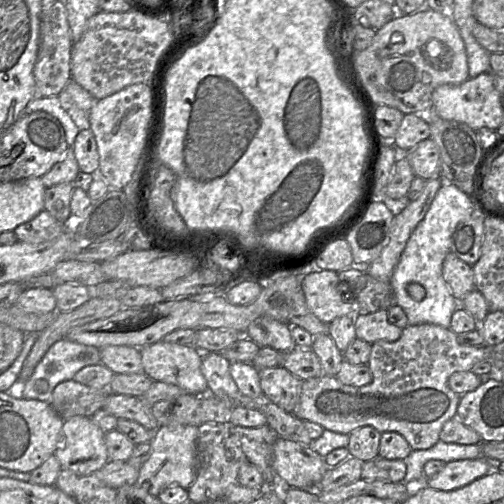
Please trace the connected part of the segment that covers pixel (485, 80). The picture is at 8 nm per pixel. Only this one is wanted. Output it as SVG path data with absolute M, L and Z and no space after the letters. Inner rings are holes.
M492 72L481 73L460 85L443 84L432 93L432 115L444 120L464 123L474 131L481 128L497 130L502 124L503 109L499 93L494 85Z

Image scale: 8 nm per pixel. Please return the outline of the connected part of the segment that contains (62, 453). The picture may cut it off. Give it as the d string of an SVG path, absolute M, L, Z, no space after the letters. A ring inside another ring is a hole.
M85 416L64 420L62 439L54 454L62 469L79 476L97 473L109 462L105 433Z

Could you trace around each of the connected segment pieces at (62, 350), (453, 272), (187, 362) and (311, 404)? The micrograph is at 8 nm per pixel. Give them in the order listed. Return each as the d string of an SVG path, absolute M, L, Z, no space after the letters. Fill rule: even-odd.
M63 338L49 348L27 380L20 380L15 391L25 399L44 401L51 405L53 391L59 383L73 379L84 367L97 364L101 364L99 348ZM38 380L47 382L46 392L39 393L36 390Z
M449 252L443 261L443 277L455 299L460 303L475 289L473 266Z
M160 340L140 349L143 372L153 381L177 385L191 395L208 394L207 381L201 372L202 353L194 346L181 345Z
M428 323L408 325L398 340L379 340L371 344L367 363L373 376L371 383L355 387L341 383L336 376L324 374L303 380L300 401L292 414L302 421L313 421L324 429L347 435L362 426L372 426L381 433L397 432L407 440L412 450L429 449L439 441L444 423L456 416L460 403L461 395L451 390L449 377L455 372L471 371L478 362L491 360L491 348L463 345L450 328Z

